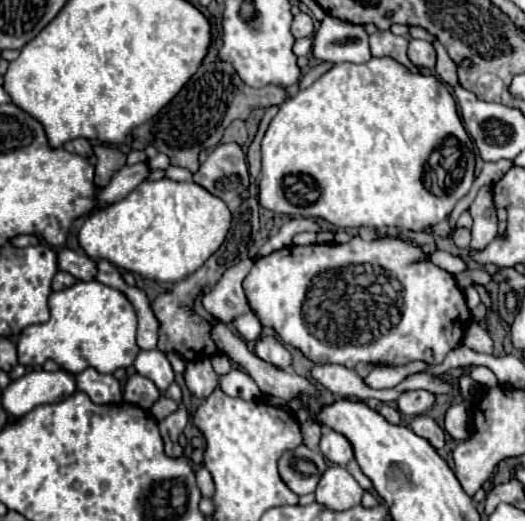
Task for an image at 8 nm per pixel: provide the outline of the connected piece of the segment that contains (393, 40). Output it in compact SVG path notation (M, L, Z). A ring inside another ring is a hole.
M376 30L374 34L370 34L370 50L372 56L390 56L396 62L400 62L402 66L406 66L410 72L420 72L406 56L406 48L408 48L408 38L404 36L396 36L390 30Z

